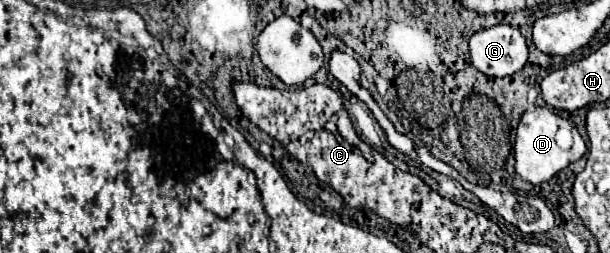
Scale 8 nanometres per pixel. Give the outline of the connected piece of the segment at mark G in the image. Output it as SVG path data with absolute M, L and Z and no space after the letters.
M509 24L475 32L469 52L471 64L487 76L511 76L525 66L529 56L525 38Z

